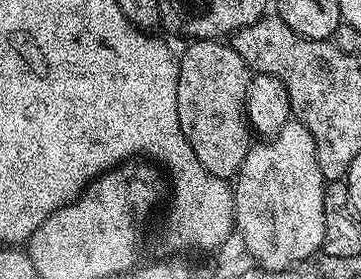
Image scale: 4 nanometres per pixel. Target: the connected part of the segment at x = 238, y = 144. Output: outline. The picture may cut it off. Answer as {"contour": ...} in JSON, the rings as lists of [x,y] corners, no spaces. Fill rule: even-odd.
{"contour":[[[201,38],[187,44],[189,46],[185,48],[184,55],[181,53],[178,58],[178,124],[182,124],[182,132],[190,148],[194,148],[194,156],[202,160],[202,168],[206,168],[206,172],[219,178],[235,179],[254,142],[246,112],[246,96],[253,71],[248,69],[246,60],[242,60],[242,56],[238,56],[236,49],[227,41]]]}

